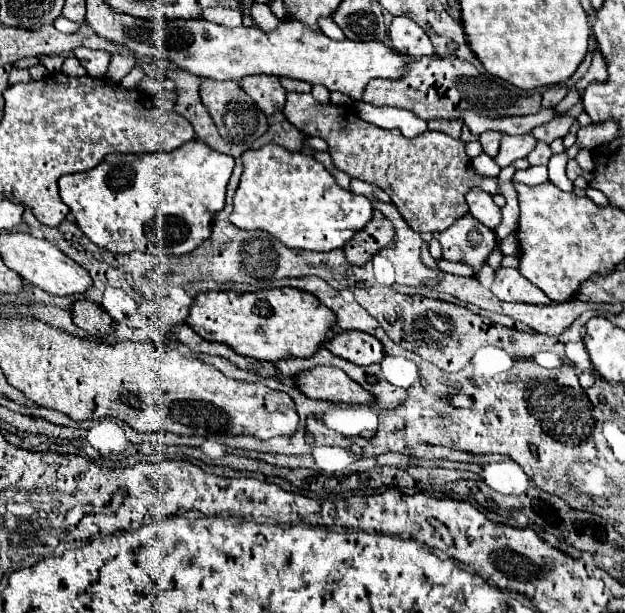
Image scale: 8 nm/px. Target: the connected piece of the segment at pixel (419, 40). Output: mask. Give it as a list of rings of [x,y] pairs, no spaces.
[[[396,16],[388,28],[388,36],[390,36],[392,48],[404,56],[424,58],[424,56],[436,54],[426,32],[408,16]]]

